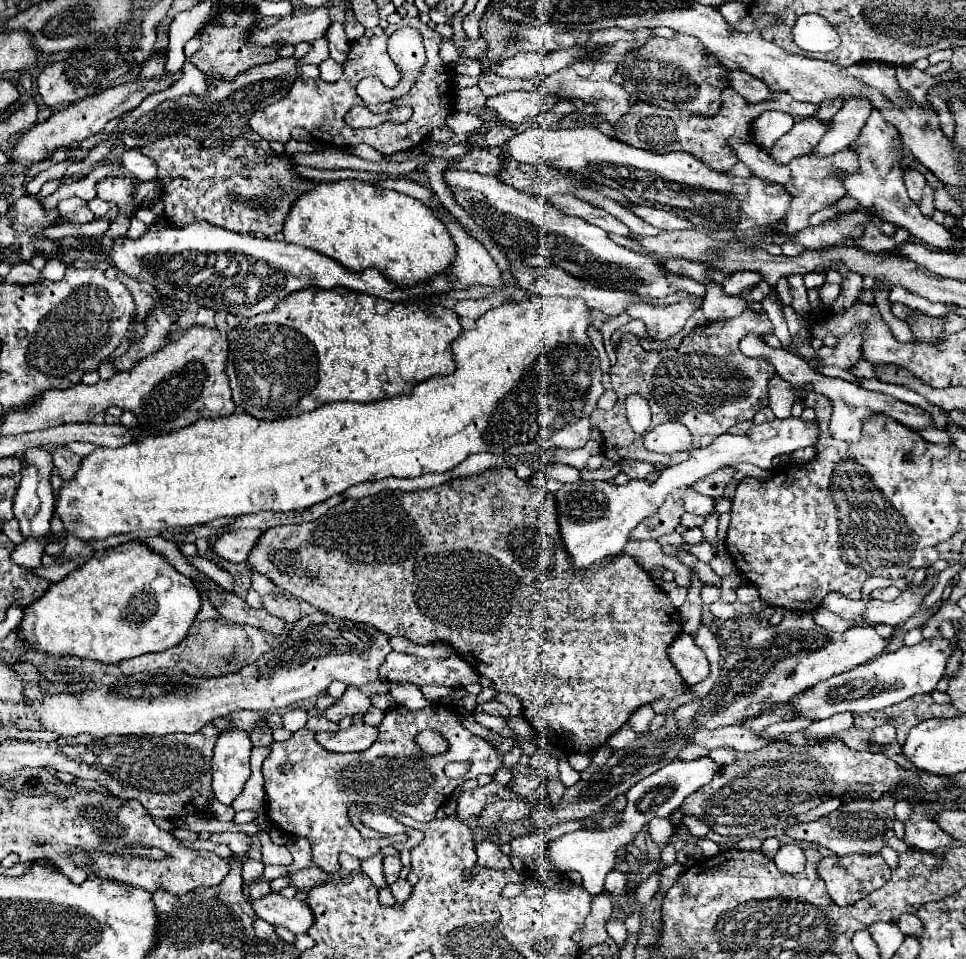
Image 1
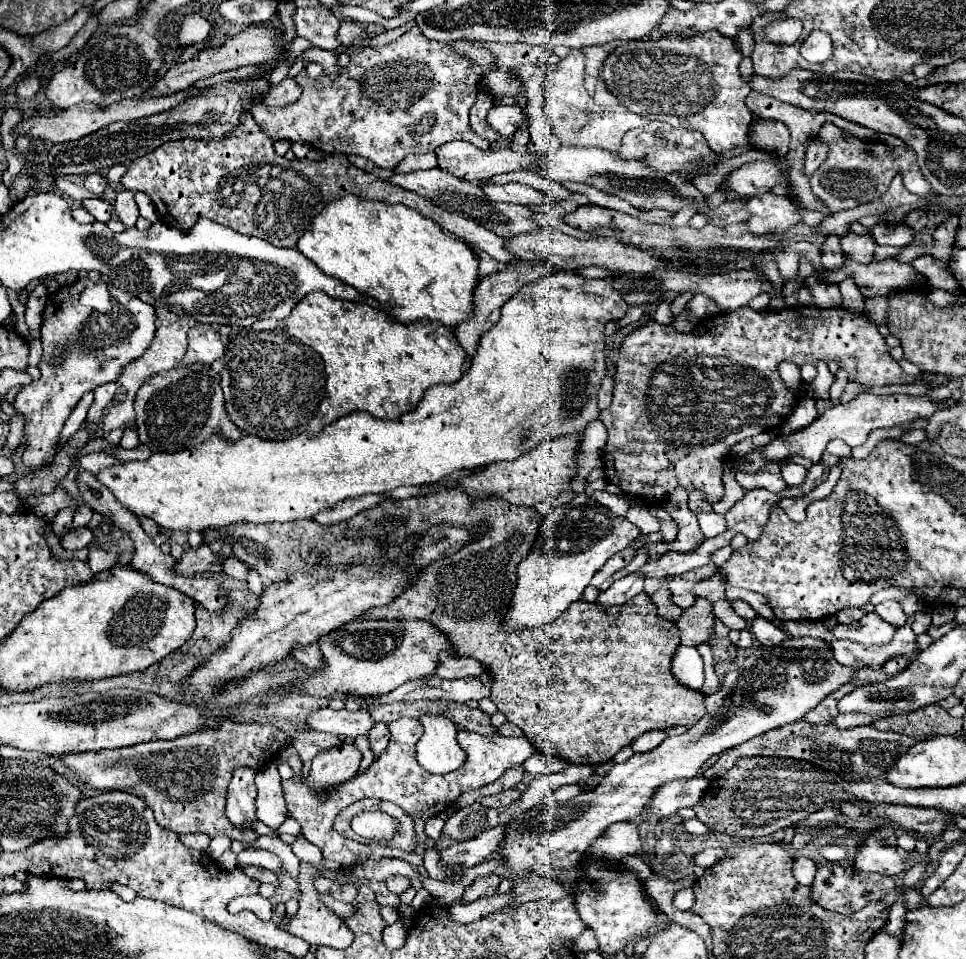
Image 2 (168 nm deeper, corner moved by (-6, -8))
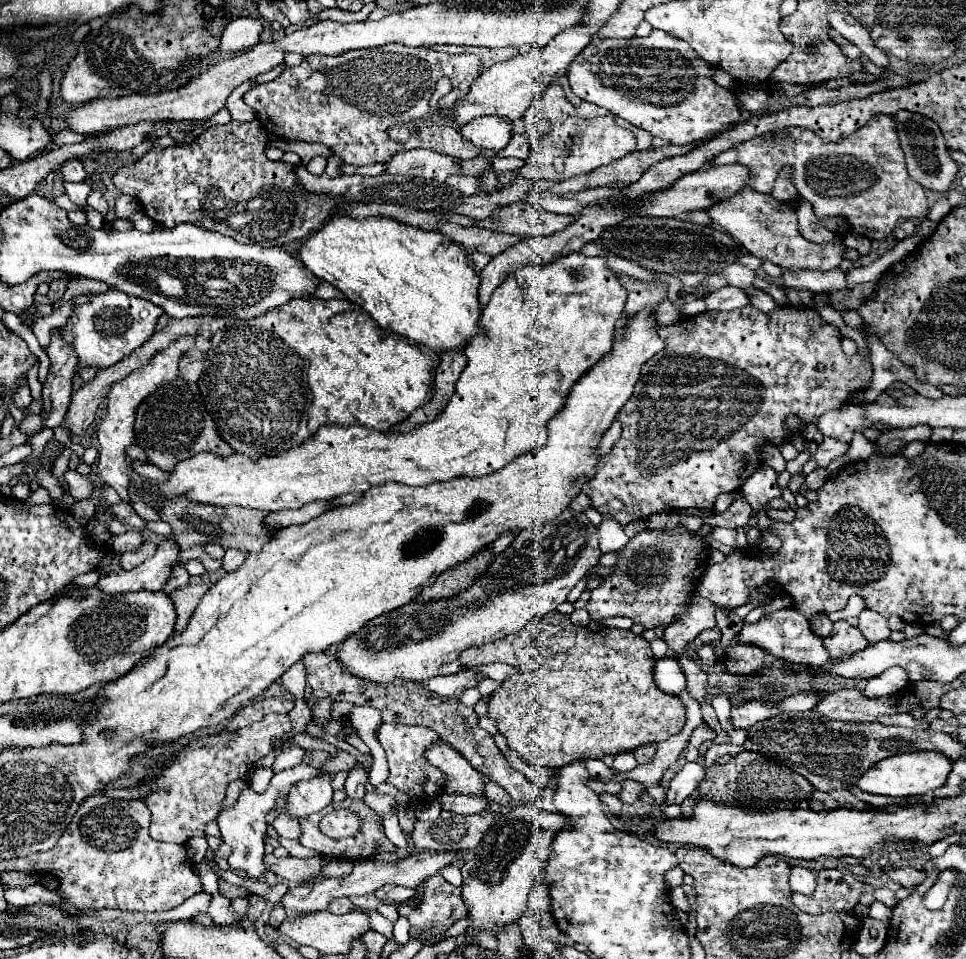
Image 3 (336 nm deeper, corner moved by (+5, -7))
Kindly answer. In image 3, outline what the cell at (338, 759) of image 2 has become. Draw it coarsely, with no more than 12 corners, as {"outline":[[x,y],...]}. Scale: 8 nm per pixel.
{"outline":[[321,773],[289,789],[289,815],[305,817],[333,799],[333,775]]}

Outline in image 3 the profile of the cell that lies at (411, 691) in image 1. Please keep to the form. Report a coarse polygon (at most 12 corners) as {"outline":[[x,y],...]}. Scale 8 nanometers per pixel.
{"outline":[[443,741],[425,761],[447,777],[445,789],[483,795],[483,775]]}

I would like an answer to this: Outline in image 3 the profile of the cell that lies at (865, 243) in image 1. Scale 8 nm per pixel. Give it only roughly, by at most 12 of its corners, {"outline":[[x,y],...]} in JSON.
{"outline":[[751,187],[707,209],[751,255],[839,267],[845,243],[809,243],[793,203]]}

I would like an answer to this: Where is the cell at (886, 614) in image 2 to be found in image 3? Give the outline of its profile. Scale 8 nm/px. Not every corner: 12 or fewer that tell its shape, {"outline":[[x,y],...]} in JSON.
{"outline":[[877,611],[859,613],[859,629],[869,643],[889,639],[889,621]]}

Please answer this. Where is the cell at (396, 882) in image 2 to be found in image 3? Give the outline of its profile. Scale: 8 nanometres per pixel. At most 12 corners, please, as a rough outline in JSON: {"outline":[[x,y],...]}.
{"outline":[[383,885],[375,895],[385,903],[407,903],[415,895],[409,887]]}

